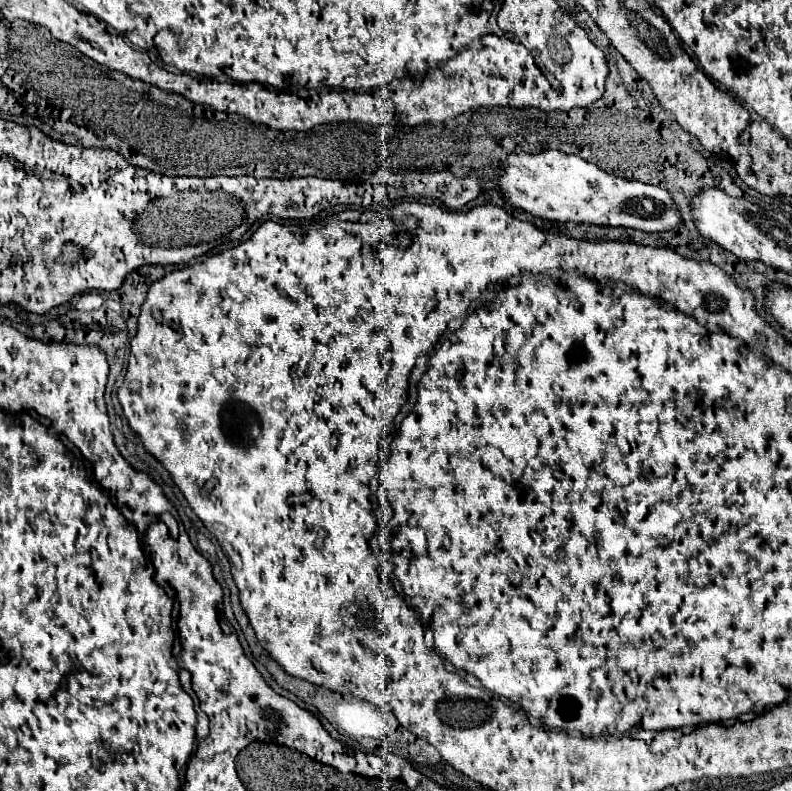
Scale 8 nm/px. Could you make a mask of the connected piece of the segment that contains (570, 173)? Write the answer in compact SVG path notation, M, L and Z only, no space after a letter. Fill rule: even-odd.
M544 151L538 155L508 155L498 175L498 187L504 199L530 215L548 221L574 221L606 227L628 227L646 233L670 231L682 223L672 195L656 185L608 175L594 163L562 151Z

